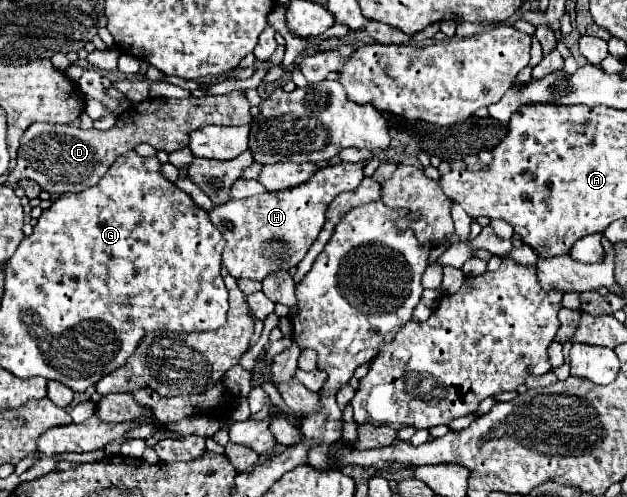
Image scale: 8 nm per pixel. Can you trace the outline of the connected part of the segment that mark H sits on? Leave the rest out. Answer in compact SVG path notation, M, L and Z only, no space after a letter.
M357 161L357 163L337 163L337 165L327 165L323 169L319 169L317 173L313 173L313 177L305 183L299 185L297 189L283 189L281 193L263 193L257 197L249 197L249 199L239 199L239 201L229 201L221 207L215 207L209 211L211 223L223 233L227 247L223 251L223 265L227 267L229 275L239 279L253 279L253 281L263 281L269 273L277 271L277 269L289 269L293 265L297 265L305 253L309 251L309 247L313 245L313 241L319 237L319 231L325 223L325 211L327 205L343 191L353 191L363 175L363 167L365 161Z

